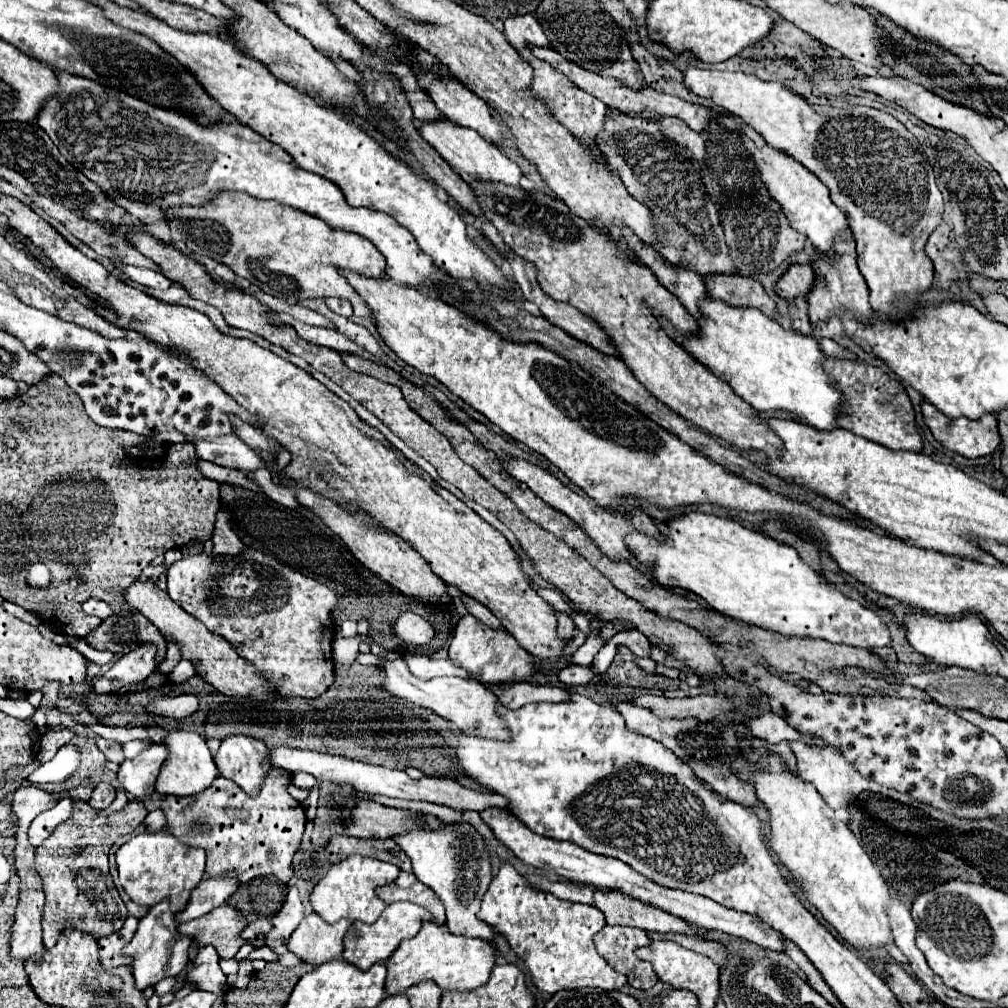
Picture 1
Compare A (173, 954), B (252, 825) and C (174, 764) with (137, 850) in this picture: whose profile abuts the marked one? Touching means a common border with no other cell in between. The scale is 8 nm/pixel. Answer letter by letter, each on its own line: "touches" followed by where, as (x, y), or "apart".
A: touches (163, 900)
B: touches (180, 842)
C: apart

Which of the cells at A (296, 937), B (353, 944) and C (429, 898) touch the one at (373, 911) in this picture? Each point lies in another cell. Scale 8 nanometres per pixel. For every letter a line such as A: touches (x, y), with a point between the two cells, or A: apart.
A: touches (333, 922)
B: touches (371, 922)
C: touches (383, 886)

